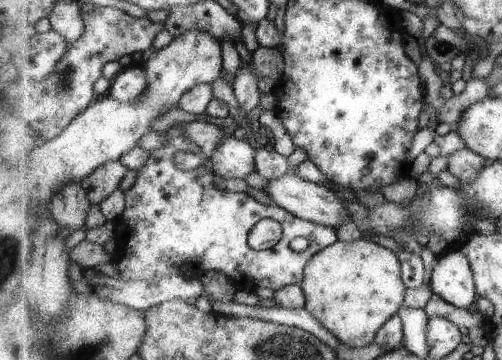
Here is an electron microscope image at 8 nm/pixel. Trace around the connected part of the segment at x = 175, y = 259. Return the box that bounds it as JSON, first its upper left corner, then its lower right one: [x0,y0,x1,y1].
[116,122,337,292]

